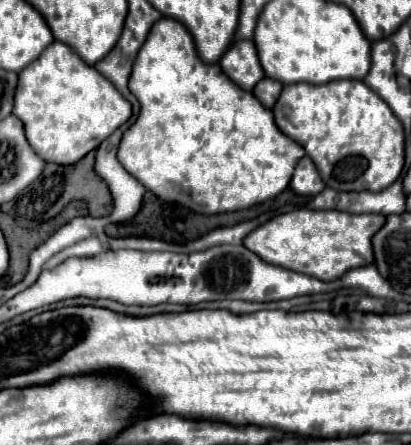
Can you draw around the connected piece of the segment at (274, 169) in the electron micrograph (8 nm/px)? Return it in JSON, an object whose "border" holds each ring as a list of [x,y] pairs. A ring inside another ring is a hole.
{"border":[[[160,18],[152,26],[134,60],[128,88],[140,102],[140,114],[120,140],[118,158],[146,190],[164,202],[182,204],[200,214],[250,208],[278,196],[290,184],[292,170],[304,156],[304,148],[276,128],[272,110],[260,106],[250,92],[240,90],[218,64],[204,64],[198,58],[192,36],[174,18]]]}

